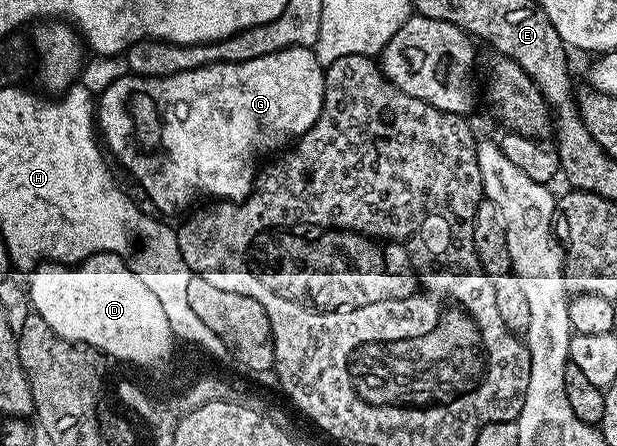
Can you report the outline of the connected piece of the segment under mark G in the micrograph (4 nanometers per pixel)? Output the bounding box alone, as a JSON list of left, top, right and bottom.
[97,46,325,213]

